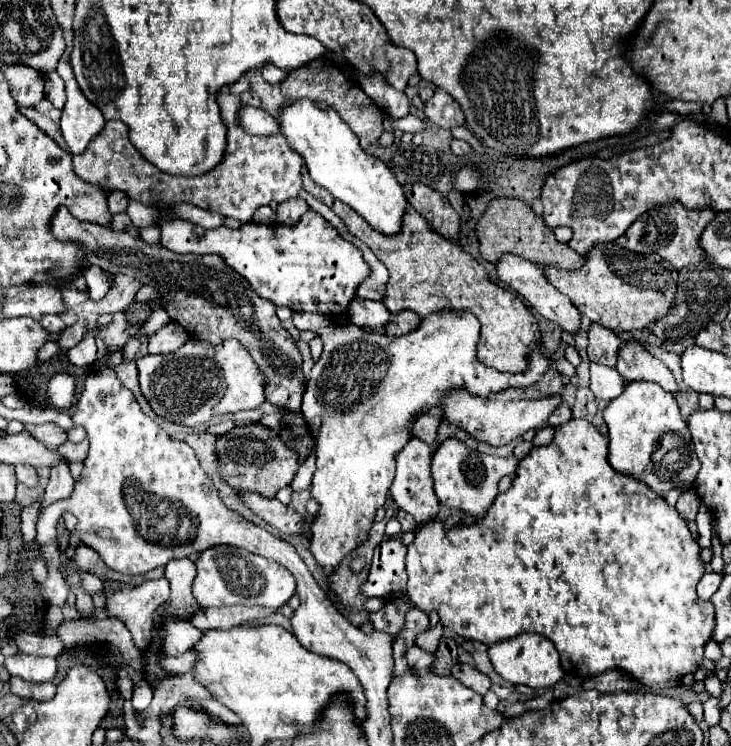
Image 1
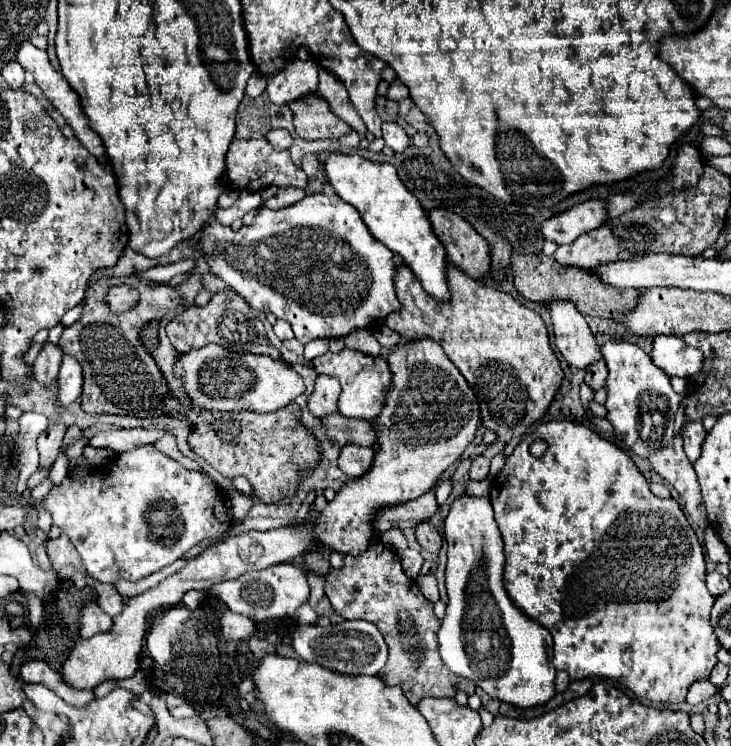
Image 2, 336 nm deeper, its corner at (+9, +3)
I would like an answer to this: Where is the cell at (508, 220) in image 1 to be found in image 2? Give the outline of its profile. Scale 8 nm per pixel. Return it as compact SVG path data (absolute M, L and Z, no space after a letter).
M516 256L512 260L512 272L514 272L514 284L520 296L524 296L526 300L540 302L540 304L550 304L554 300L568 300L586 316L600 316L600 318L624 316L626 312L634 310L638 296L642 296L642 290L610 288L590 272L574 266L568 268L560 266L554 258L548 256Z

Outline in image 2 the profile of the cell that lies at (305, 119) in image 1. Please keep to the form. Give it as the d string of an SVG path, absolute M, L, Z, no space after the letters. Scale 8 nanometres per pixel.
M332 152L326 156L324 170L336 194L360 212L370 234L402 258L402 262L416 274L422 288L430 296L448 302L450 288L446 284L446 268L448 268L446 248L434 234L428 214L418 204L418 198L414 198L412 192L406 190L396 170L390 164L376 164L360 158L358 154L340 154L340 152Z

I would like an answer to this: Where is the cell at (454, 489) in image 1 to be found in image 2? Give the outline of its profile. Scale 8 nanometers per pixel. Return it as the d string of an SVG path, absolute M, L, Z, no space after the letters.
M460 496L444 520L448 540L446 616L438 630L444 664L500 702L532 708L554 696L552 636L516 608L504 588L504 544L488 498Z

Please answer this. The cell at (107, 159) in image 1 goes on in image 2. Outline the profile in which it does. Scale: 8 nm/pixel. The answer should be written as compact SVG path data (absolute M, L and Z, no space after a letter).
M234 138L234 142L230 144L230 150L228 150L226 166L228 166L226 168L228 184L232 188L238 188L238 190L258 192L258 190L264 190L272 184L276 184L280 188L286 188L286 186L306 188L306 180L308 180L304 170L292 164L288 150L276 152L266 138L260 138L260 140L238 140L238 138Z

